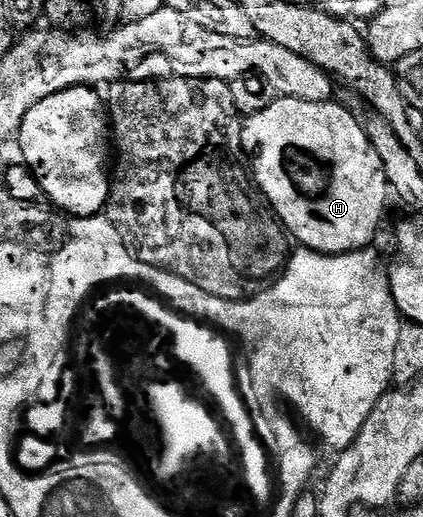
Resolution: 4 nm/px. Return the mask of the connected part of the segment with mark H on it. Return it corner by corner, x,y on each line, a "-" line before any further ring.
278,97
274,101
274,105
270,105
270,109
262,109
262,113
254,113
247,116
243,120
244,128
242,129
242,145
244,146
244,154
250,160
250,170
255,178
256,186
259,187
264,198
268,200
271,208
276,213
276,218
284,224
289,236
293,240
296,239
301,248
310,251
320,251
323,255
344,255
348,251
358,251
369,246
368,243
376,235
376,230
380,227
380,218
384,215
384,206
388,203
388,195
390,199
390,188
388,178
382,169
382,161
378,157
378,153
374,153
374,145
370,145
370,141
364,132
364,124
358,118
355,119
350,112
344,107
339,107
339,102
330,103
311,103
310,101
298,101
297,99
286,99

